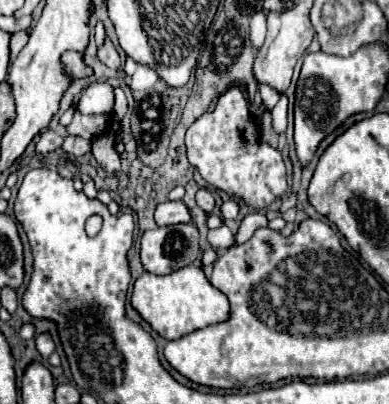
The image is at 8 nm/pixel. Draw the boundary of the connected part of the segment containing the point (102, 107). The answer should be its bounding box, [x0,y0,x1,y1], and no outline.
[79,84,113,114]

